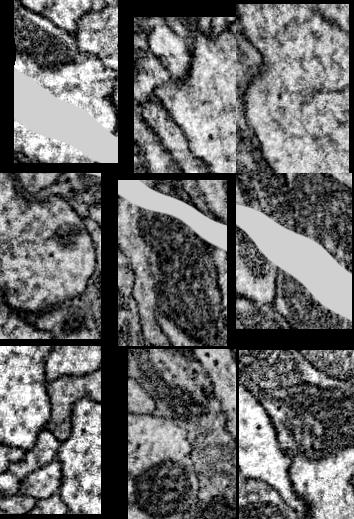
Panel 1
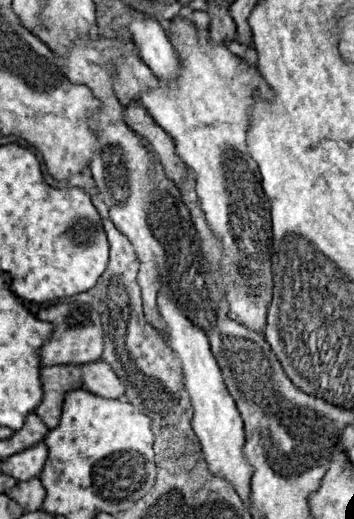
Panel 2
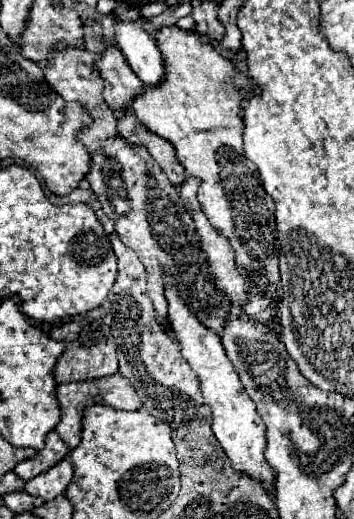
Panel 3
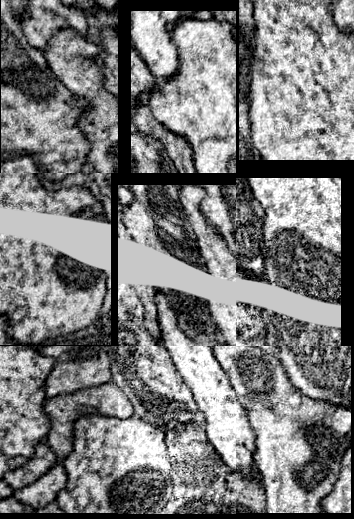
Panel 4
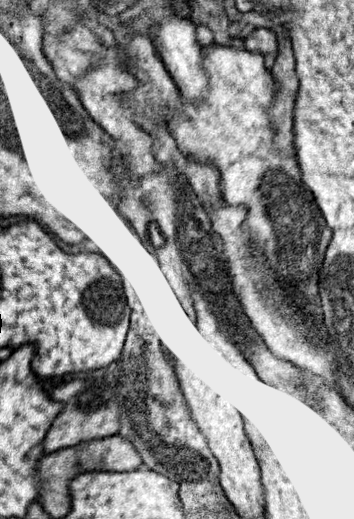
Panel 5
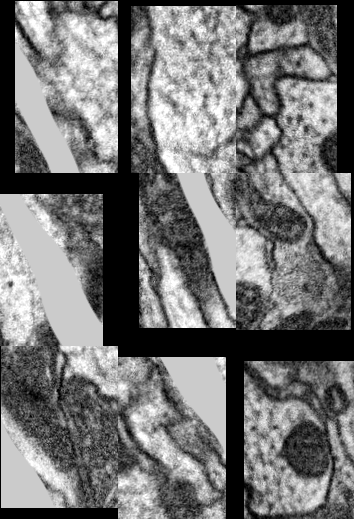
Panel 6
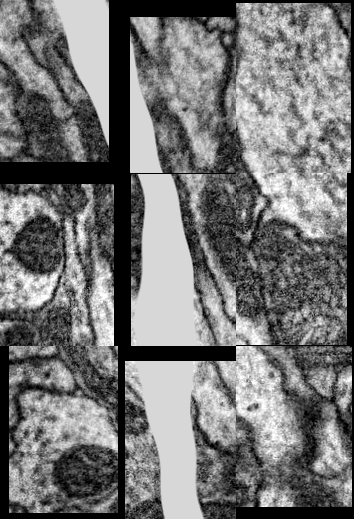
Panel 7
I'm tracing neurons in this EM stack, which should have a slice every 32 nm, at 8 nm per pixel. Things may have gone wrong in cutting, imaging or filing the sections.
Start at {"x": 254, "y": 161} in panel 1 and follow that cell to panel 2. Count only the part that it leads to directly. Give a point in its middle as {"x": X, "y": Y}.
{"x": 207, "y": 111}

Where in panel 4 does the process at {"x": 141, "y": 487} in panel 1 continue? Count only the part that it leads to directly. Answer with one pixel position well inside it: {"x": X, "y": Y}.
{"x": 119, "y": 476}

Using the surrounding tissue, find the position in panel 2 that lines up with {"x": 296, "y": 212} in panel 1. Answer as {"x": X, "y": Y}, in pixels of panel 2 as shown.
{"x": 277, "y": 276}

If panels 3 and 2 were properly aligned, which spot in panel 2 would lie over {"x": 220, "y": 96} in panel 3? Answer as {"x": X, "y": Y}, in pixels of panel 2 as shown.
{"x": 226, "y": 91}

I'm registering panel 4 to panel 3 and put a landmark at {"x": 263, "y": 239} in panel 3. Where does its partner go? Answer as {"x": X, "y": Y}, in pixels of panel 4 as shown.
{"x": 250, "y": 245}

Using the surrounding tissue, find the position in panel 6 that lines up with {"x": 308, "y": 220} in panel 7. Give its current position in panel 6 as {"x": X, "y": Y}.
{"x": 104, "y": 377}

